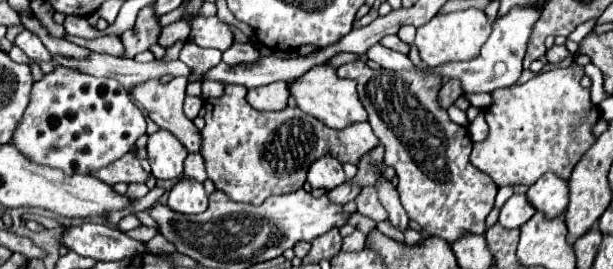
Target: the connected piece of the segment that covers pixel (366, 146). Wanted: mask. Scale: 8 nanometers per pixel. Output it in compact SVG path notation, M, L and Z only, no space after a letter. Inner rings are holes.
M228 84L218 100L204 104L206 126L202 130L202 157L207 176L216 188L224 190L236 202L262 204L272 194L292 192L306 182L312 160L332 154L342 164L356 164L378 144L368 122L354 122L344 130L334 130L298 108L260 112L246 102L246 92L244 86Z

